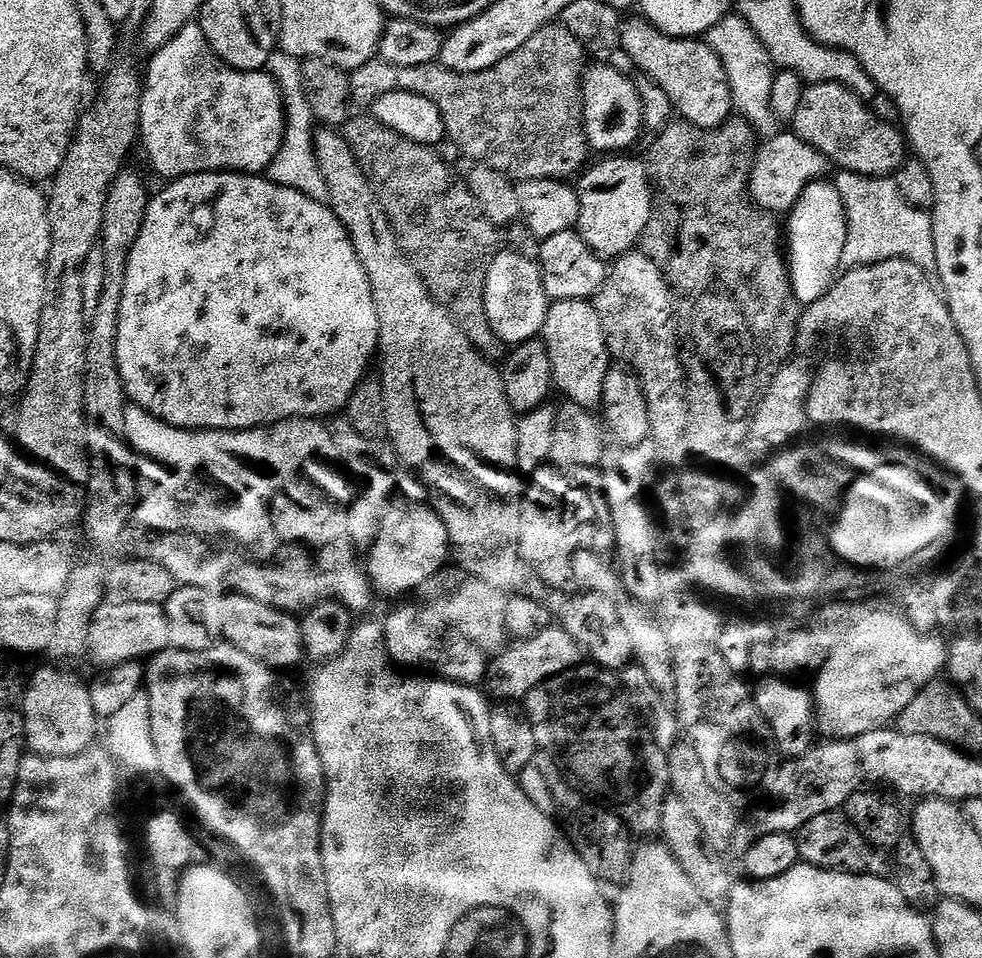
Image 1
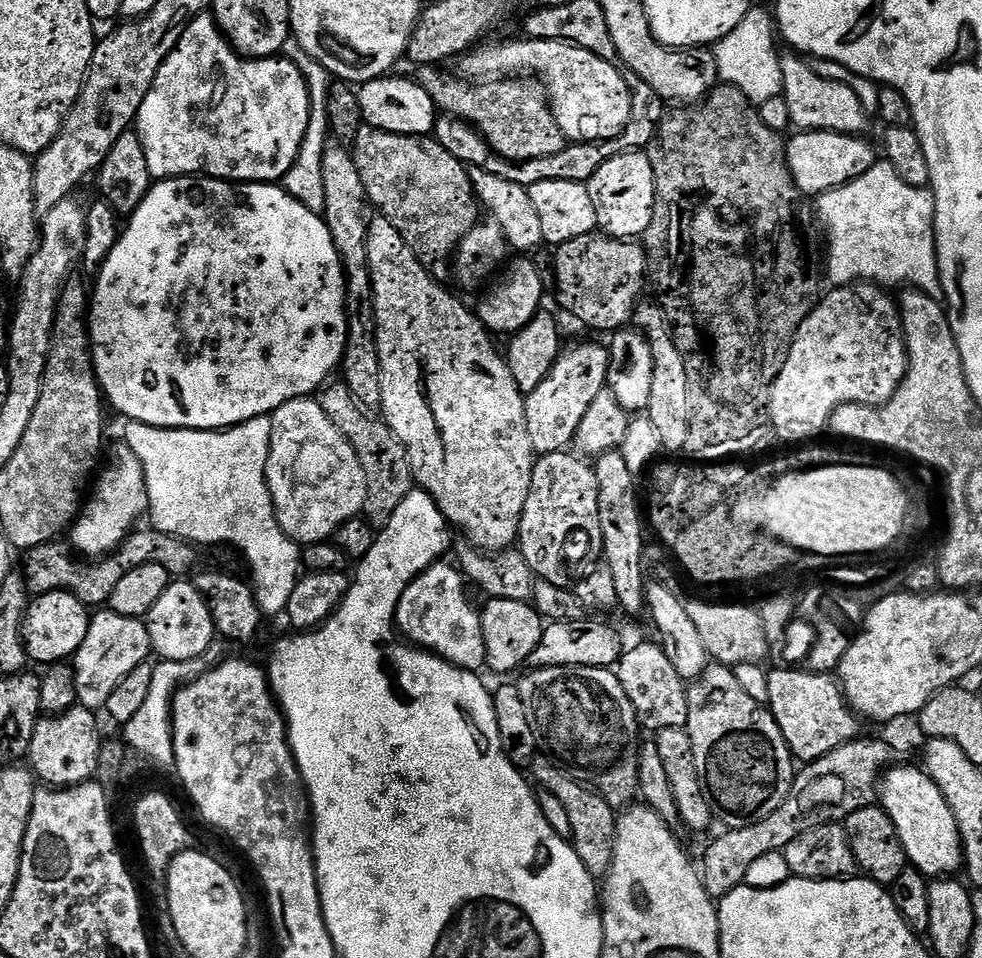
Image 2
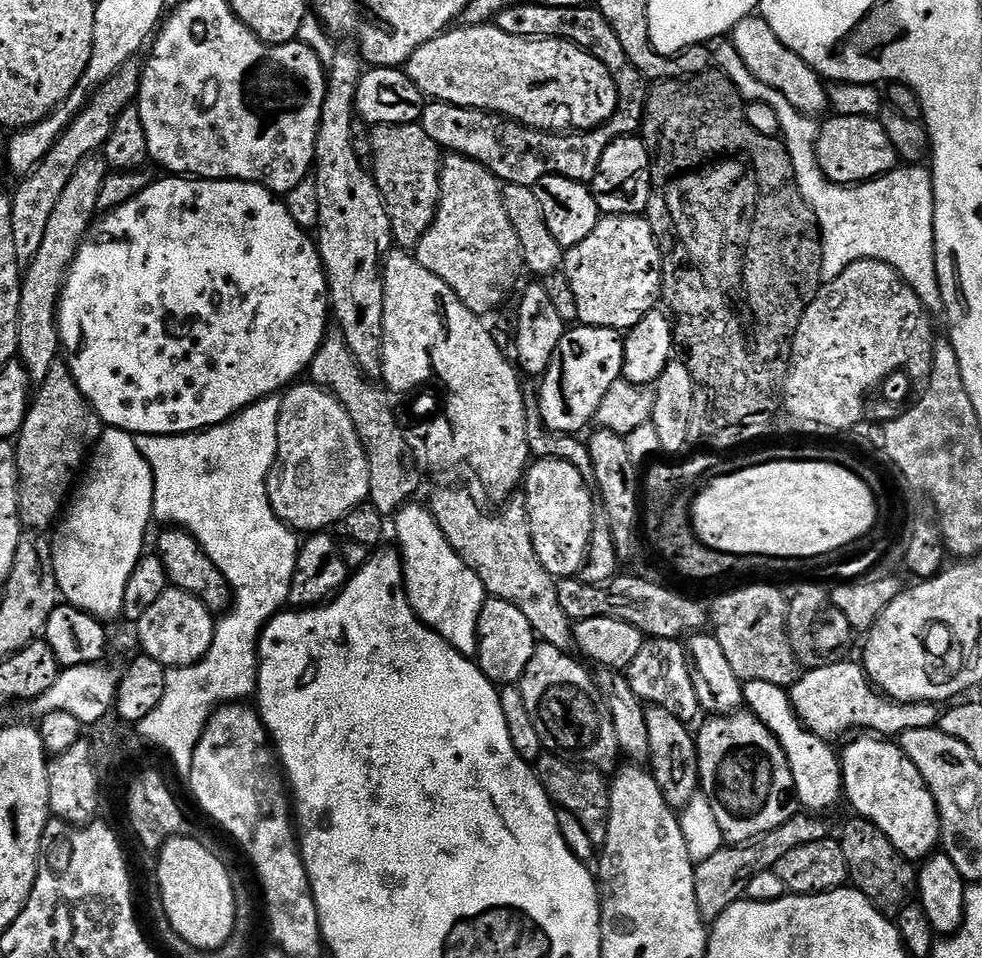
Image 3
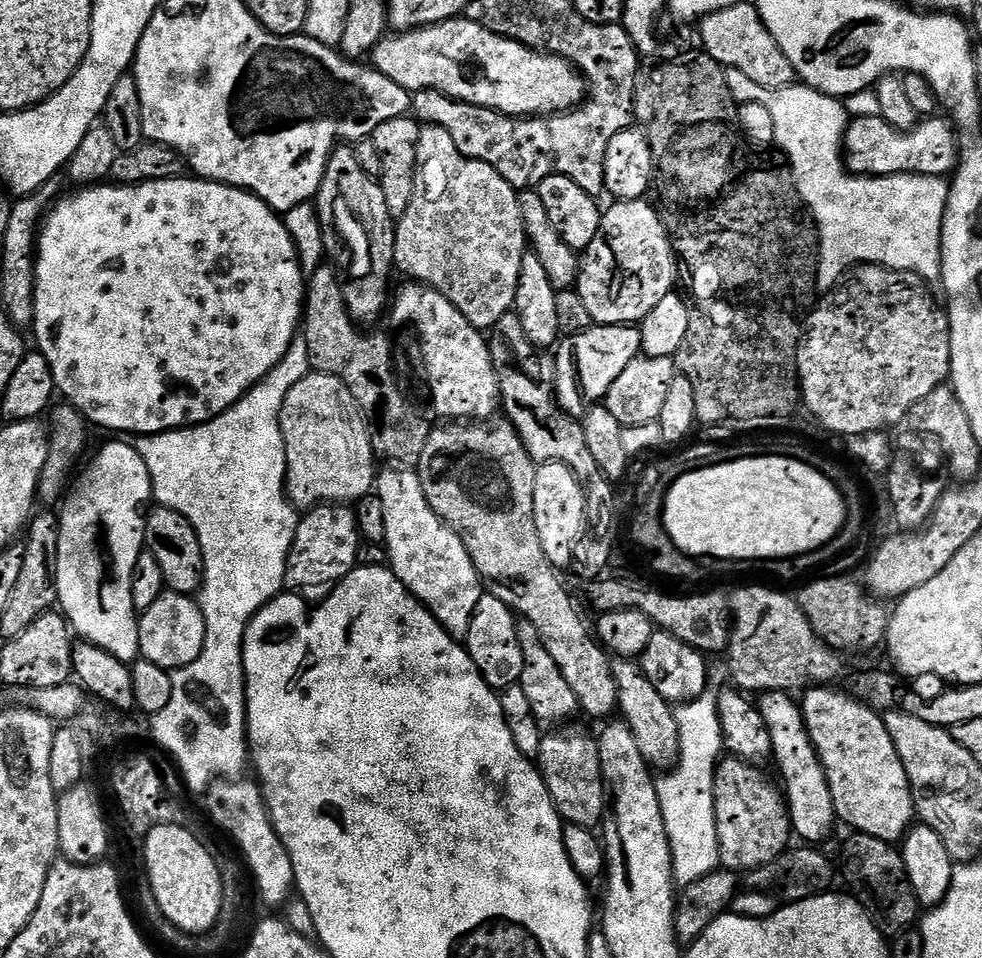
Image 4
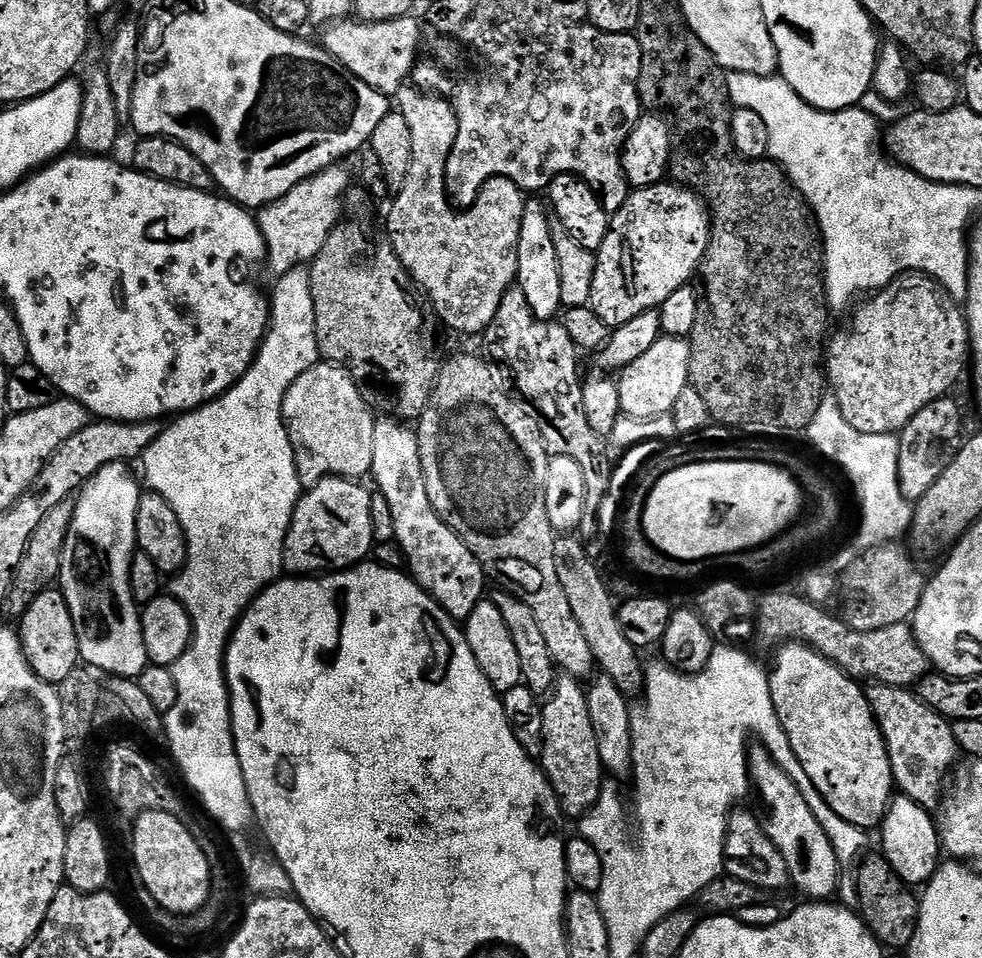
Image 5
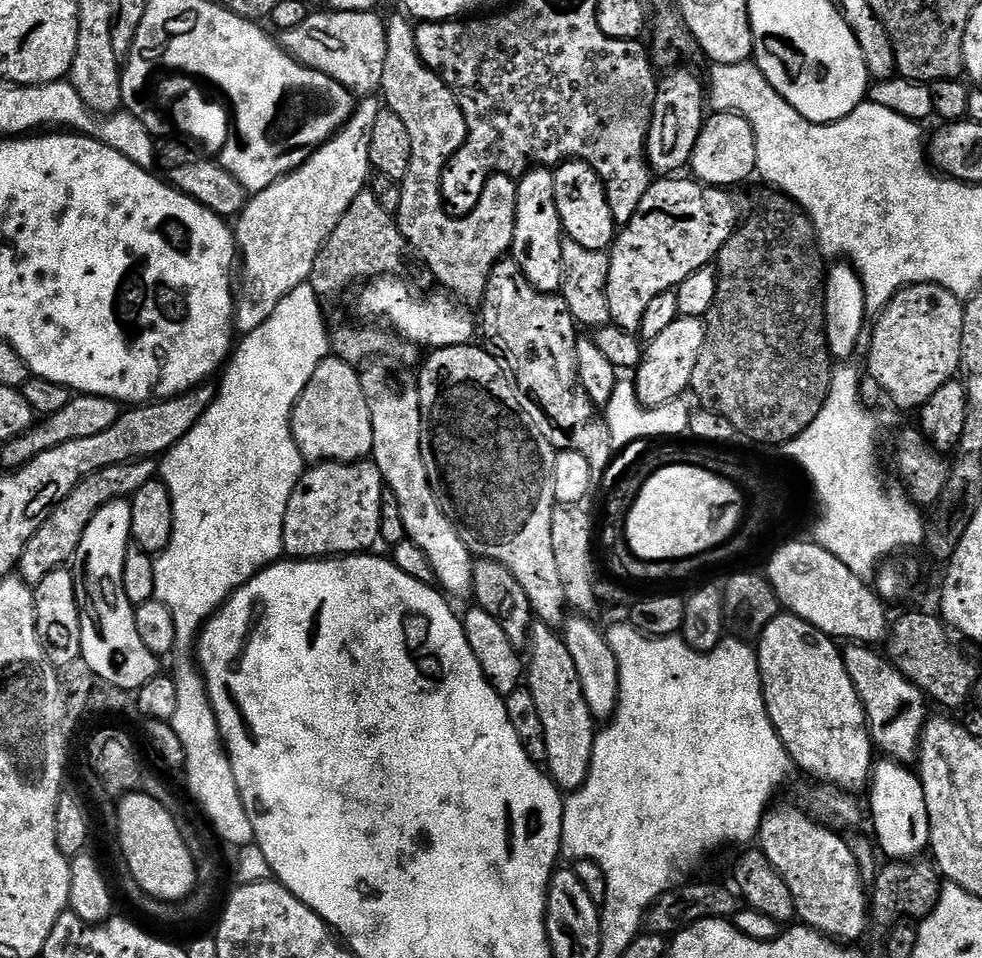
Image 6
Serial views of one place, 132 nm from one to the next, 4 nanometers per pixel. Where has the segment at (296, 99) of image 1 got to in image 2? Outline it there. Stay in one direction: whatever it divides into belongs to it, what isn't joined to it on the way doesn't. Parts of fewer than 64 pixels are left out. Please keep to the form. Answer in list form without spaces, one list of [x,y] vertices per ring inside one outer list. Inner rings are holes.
[[[288,36],[286,42],[283,43],[283,57],[288,59],[303,74],[303,78],[307,83],[308,96],[311,98],[310,122],[307,124],[306,136],[303,138],[303,144],[299,150],[299,156],[295,160],[294,166],[287,171],[283,179],[280,181],[281,187],[291,194],[296,200],[302,202],[310,210],[315,213],[322,214],[325,208],[325,186],[322,179],[322,158],[328,147],[330,138],[328,125],[328,100],[330,89],[330,77],[326,69],[314,58],[310,58],[306,51],[303,50],[301,43],[298,42],[296,36]]]

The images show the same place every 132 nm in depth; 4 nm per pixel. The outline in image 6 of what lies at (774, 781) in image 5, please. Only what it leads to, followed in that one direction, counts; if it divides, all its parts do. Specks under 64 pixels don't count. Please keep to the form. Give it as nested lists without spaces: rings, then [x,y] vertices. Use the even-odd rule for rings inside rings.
[[[775,808],[764,813],[758,848],[770,858],[774,870],[782,874],[782,882],[790,886],[799,923],[837,942],[856,942],[852,940],[870,928],[870,896],[851,843],[805,811]]]

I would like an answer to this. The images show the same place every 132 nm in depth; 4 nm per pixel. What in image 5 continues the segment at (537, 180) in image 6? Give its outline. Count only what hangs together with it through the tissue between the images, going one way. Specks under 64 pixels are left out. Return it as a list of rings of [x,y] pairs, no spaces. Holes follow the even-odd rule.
[[[529,199],[522,210],[522,230],[518,234],[516,247],[516,284],[522,290],[522,294],[526,294],[526,302],[530,302],[530,310],[534,310],[539,320],[555,321],[562,312],[562,281],[558,278],[558,254],[554,251],[554,238],[550,238],[550,212],[545,201],[541,200]]]

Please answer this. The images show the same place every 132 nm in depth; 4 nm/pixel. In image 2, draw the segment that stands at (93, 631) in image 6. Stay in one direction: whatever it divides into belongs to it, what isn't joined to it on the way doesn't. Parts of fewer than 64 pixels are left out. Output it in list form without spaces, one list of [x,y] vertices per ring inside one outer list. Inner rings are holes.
[[[117,444],[112,452],[112,465],[104,473],[99,473],[100,481],[98,476],[80,515],[70,529],[71,547],[84,558],[104,558],[115,553],[129,532],[137,527],[136,519],[148,511],[148,491],[140,459],[128,449],[127,444]]]

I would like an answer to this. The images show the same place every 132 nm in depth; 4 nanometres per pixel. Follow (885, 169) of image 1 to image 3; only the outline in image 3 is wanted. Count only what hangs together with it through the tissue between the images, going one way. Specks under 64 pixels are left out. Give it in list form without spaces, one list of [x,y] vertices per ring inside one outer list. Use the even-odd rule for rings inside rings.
[[[753,14],[738,22],[738,26],[732,28],[730,42],[738,50],[742,62],[748,67],[750,74],[754,74],[754,78],[766,82],[766,86],[774,86],[774,90],[778,90],[778,94],[782,94],[782,98],[786,98],[790,106],[794,106],[805,116],[815,117],[816,112],[829,107],[825,81],[805,60],[798,58],[794,50],[784,45],[778,34],[770,30],[763,16]]]

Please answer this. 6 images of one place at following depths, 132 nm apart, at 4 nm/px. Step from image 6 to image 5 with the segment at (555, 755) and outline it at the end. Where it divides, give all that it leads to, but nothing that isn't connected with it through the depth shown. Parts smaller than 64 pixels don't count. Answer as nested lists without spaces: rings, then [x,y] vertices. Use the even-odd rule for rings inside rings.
[[[557,675],[554,687],[543,705],[544,745],[538,763],[558,798],[561,813],[565,817],[579,818],[595,806],[606,786],[606,769],[598,754],[598,738],[594,738],[594,726],[590,722],[585,685],[575,676]]]

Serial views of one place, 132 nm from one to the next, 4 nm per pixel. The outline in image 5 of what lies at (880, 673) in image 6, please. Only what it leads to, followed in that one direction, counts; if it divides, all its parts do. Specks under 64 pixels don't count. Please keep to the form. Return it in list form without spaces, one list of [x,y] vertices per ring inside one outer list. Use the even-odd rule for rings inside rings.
[[[872,682],[867,685],[866,695],[880,733],[884,735],[895,787],[923,808],[935,809],[949,779],[948,768],[955,769],[958,764],[952,724],[921,702],[915,691],[907,688]]]

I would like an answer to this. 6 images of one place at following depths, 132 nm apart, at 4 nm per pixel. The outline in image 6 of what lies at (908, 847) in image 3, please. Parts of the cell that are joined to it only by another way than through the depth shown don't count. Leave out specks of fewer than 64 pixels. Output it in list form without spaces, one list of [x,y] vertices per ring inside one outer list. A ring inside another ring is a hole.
[[[791,614],[774,617],[766,630],[759,632],[758,640],[760,644],[757,643],[755,649],[766,710],[793,765],[799,771],[801,768],[806,775],[813,776],[821,785],[838,788],[842,792],[856,794],[859,788],[867,789],[874,767],[874,745],[868,735],[868,719],[858,698],[858,690],[854,690],[854,682],[850,682],[850,674],[846,674],[844,657],[837,641],[822,630],[810,626],[810,622]]]

